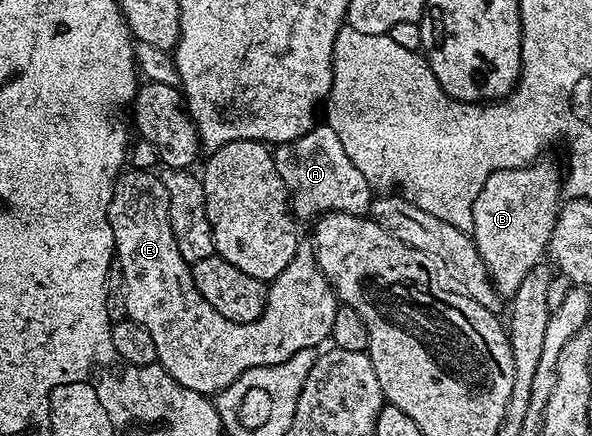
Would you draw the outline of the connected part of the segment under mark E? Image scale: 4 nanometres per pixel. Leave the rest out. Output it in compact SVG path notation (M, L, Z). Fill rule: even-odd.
M140 168L121 171L116 177L110 198L108 221L116 243L114 256L122 266L124 275L127 319L138 322L138 326L146 326L146 331L154 338L156 359L160 367L165 368L182 386L195 392L215 394L246 374L246 370L286 362L286 358L298 354L298 350L320 348L323 340L327 341L331 337L334 314L338 307L336 291L322 274L311 243L297 243L290 266L286 266L286 270L282 270L282 274L278 274L268 284L268 301L260 317L254 322L239 324L222 318L222 314L218 314L218 310L214 310L214 306L210 306L210 302L198 294L191 267L182 258L182 254L178 254L178 242L174 242L174 234L170 230L166 186L162 186L155 171Z

